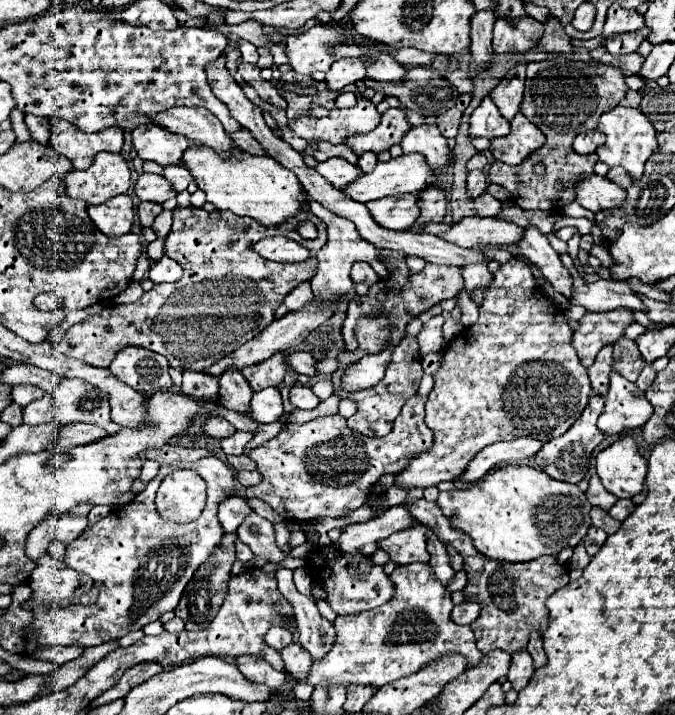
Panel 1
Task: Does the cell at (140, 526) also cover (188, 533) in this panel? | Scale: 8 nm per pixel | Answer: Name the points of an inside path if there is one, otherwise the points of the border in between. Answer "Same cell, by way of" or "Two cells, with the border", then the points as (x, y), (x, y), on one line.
Same cell, by way of (164, 533)

